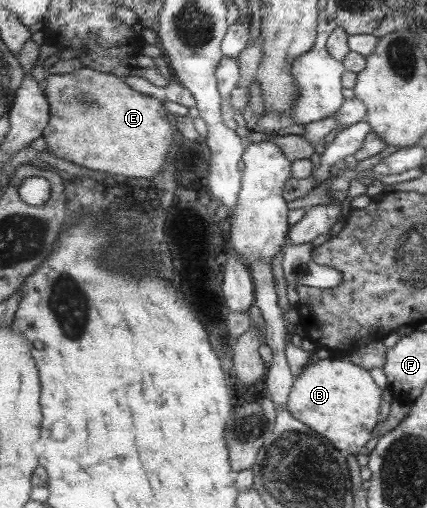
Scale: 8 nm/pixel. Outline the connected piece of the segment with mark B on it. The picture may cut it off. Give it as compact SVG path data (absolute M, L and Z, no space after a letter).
M327 357L326 359L313 359L306 366L305 371L295 378L287 396L285 408L302 424L314 429L319 436L325 437L333 448L346 455L356 456L360 453L360 448L366 444L366 440L370 438L370 430L376 426L378 404L380 404L380 390L372 382L366 369L352 364L347 358L338 360Z

